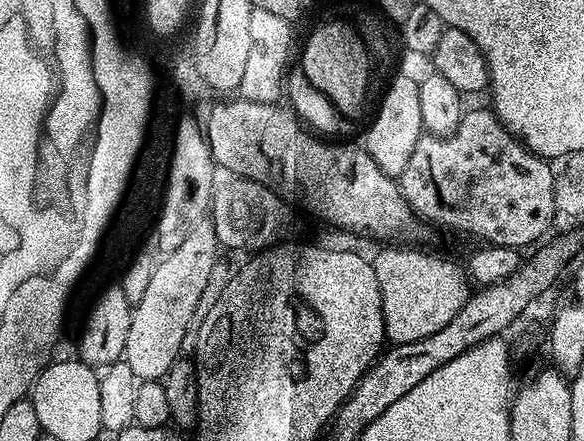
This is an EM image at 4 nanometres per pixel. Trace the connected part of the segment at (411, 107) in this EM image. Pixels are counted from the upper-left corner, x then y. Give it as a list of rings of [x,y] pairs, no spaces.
[[[399,76],[388,86],[379,104],[379,113],[367,132],[366,150],[386,176],[399,178],[409,166],[417,144],[424,135],[419,80],[416,77]]]

